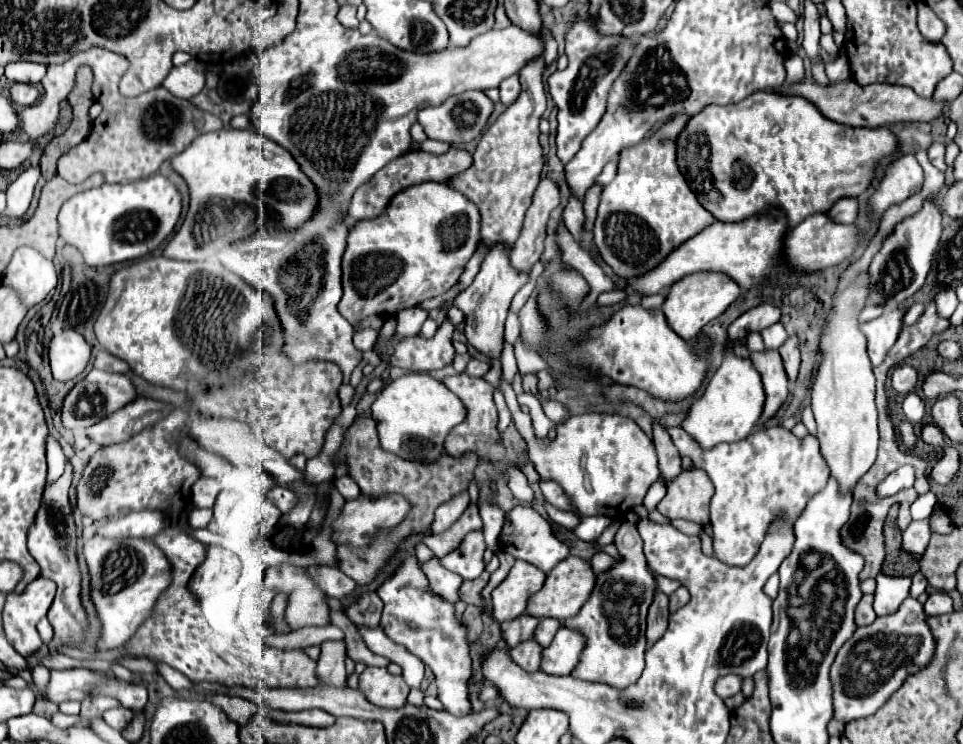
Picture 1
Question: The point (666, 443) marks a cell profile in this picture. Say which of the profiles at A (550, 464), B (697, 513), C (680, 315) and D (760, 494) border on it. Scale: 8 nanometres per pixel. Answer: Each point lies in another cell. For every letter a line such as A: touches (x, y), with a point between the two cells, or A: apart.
A: touches (656, 454)
B: touches (675, 475)
C: apart
D: touches (673, 442)

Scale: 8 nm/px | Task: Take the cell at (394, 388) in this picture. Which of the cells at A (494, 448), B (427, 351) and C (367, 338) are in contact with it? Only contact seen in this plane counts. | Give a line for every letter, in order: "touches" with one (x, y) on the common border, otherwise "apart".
A: touches (464, 409)
B: touches (416, 371)
C: apart

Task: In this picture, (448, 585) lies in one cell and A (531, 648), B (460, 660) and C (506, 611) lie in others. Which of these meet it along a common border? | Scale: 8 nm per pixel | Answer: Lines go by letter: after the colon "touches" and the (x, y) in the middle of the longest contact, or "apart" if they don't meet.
A: apart
B: touches (431, 587)
C: apart

